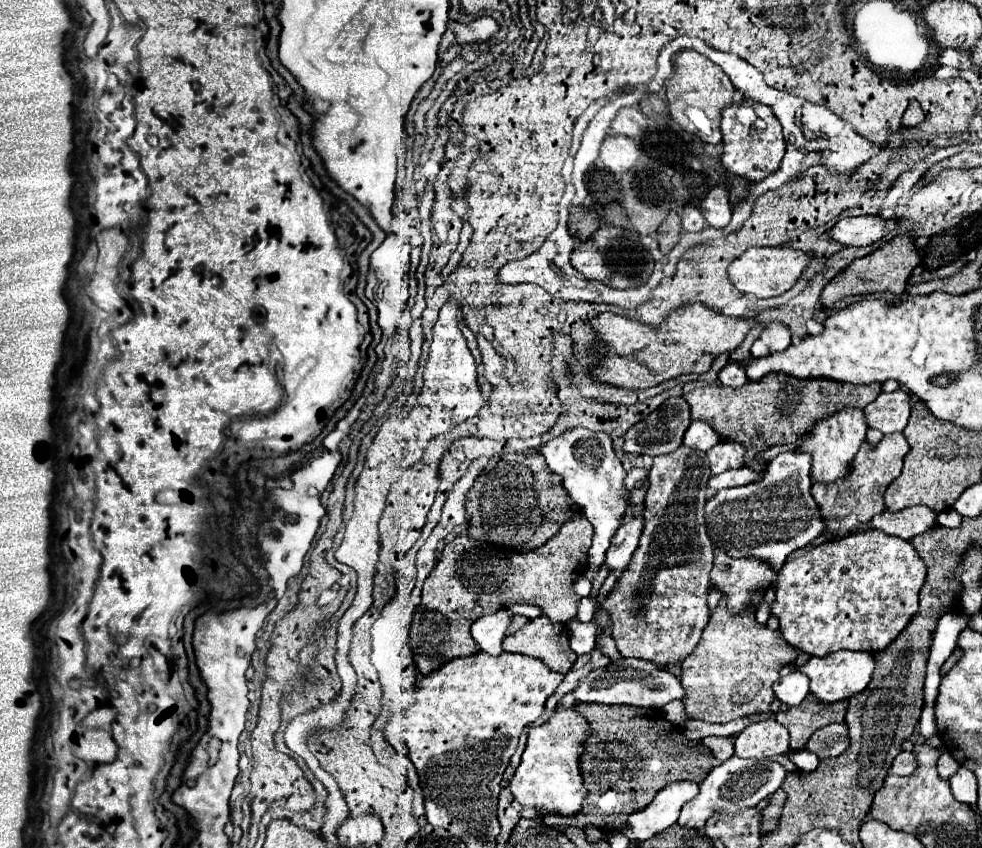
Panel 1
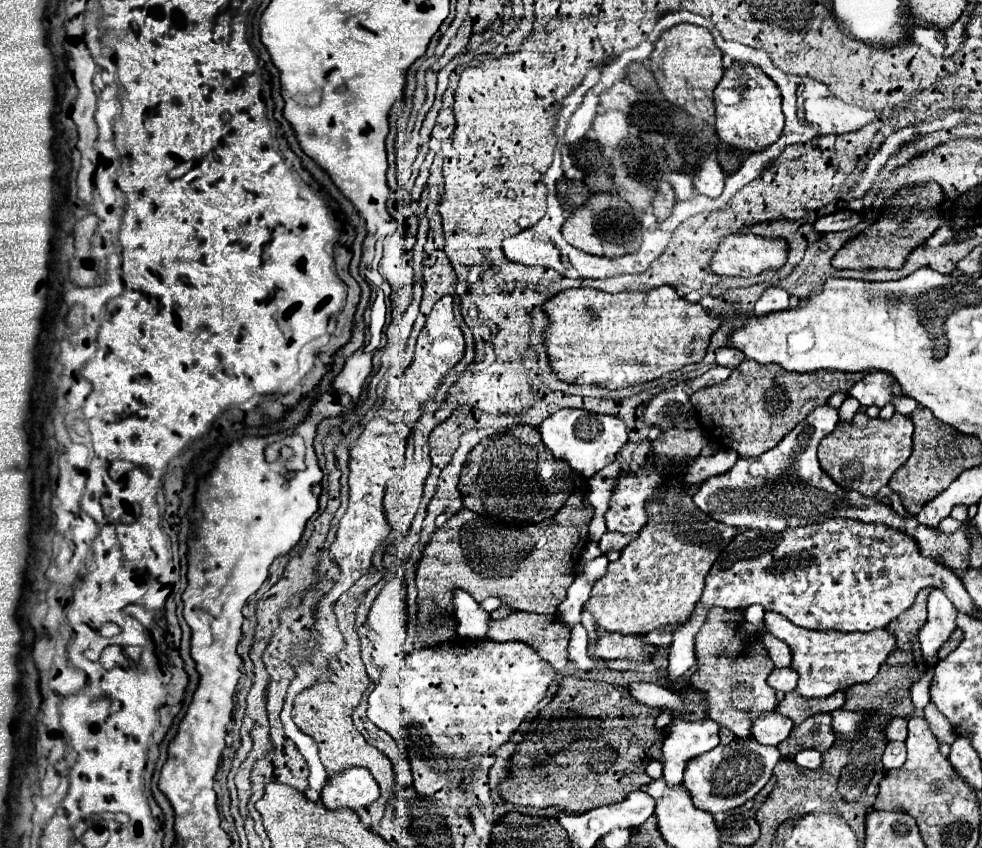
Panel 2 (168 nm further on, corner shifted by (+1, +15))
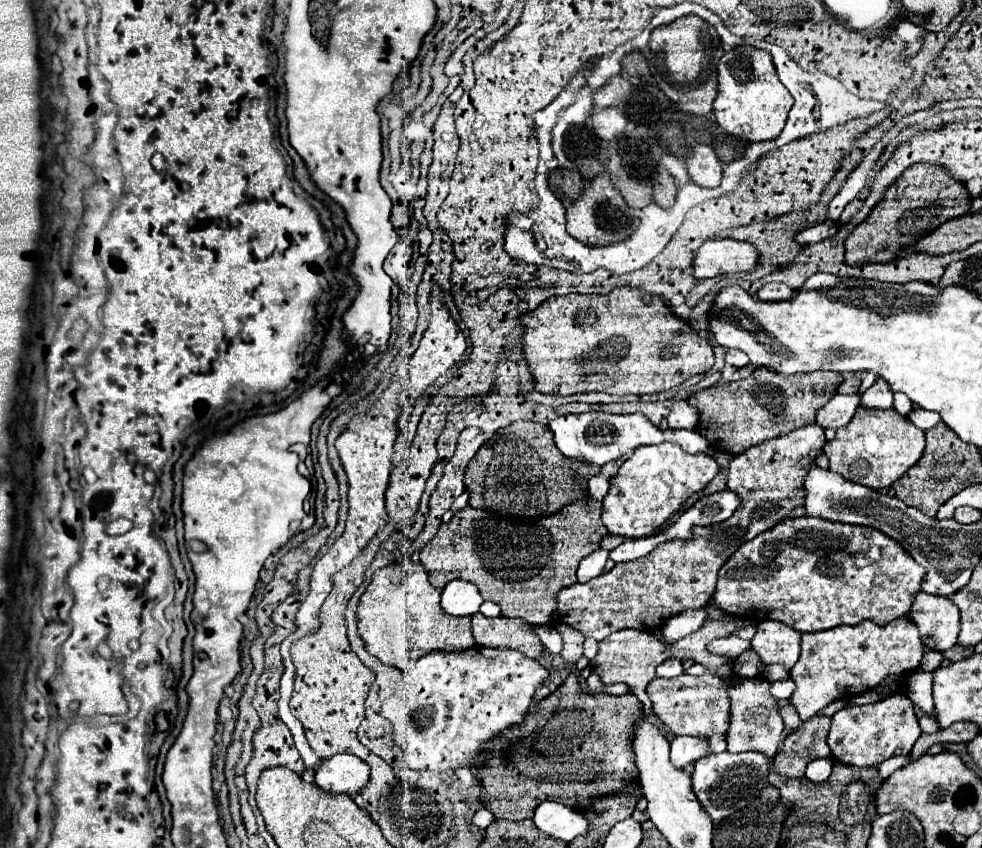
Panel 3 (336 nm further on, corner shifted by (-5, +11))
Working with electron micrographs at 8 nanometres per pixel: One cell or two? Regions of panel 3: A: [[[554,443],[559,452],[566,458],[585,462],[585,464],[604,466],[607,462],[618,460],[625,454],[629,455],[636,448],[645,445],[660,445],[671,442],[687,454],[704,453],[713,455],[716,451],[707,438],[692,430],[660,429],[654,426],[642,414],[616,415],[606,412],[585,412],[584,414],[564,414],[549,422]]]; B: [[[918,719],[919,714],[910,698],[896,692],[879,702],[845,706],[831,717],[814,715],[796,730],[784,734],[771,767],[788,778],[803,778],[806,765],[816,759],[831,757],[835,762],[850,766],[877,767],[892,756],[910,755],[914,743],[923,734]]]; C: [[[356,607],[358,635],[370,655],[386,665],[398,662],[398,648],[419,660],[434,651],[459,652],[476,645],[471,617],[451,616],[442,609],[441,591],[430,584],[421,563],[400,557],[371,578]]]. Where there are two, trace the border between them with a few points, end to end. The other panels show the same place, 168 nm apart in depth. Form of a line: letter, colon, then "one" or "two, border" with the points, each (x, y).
A: one
B: two, border (831, 717), (826, 741), (832, 756)
C: one

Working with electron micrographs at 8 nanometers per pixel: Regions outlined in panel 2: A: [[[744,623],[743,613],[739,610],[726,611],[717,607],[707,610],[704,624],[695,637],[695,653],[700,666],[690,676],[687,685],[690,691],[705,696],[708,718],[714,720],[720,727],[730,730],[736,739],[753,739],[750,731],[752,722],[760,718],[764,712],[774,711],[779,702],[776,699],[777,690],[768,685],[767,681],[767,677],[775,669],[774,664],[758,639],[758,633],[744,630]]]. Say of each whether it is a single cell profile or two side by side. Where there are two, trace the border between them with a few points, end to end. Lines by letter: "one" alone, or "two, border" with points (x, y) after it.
A: one

